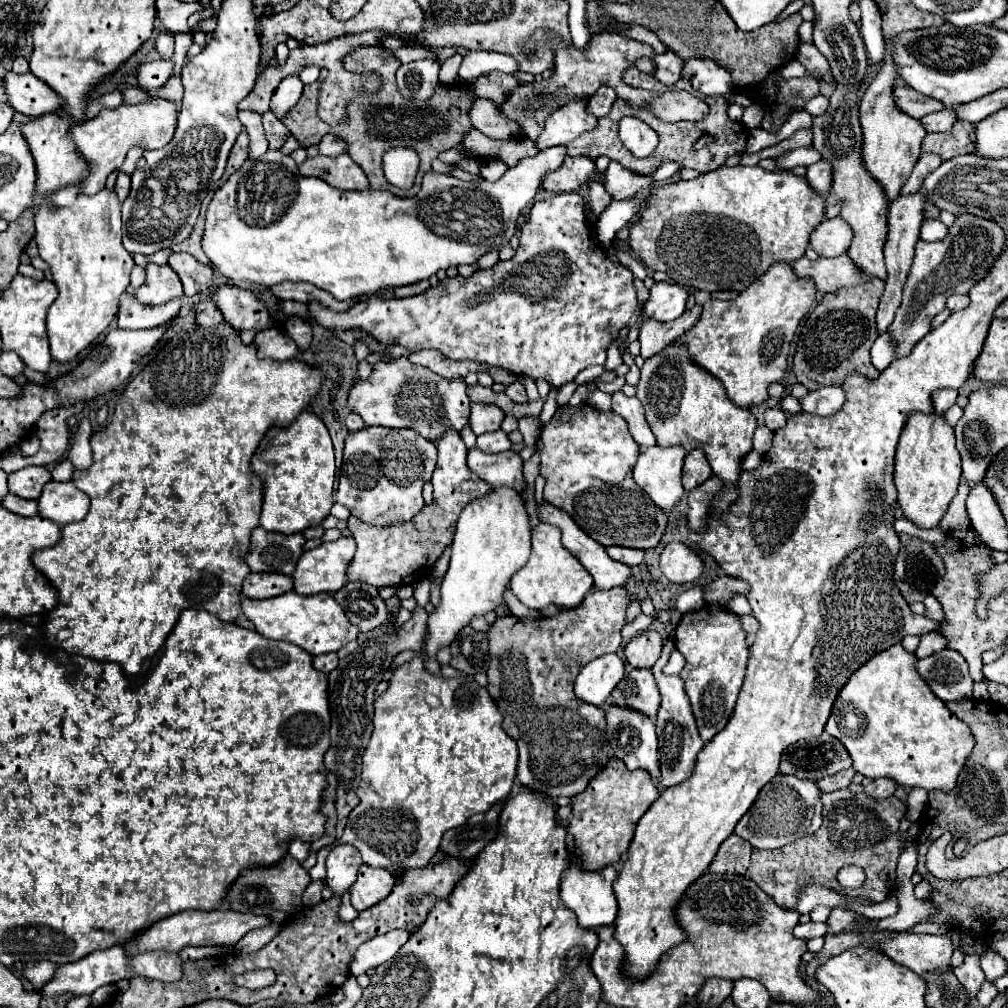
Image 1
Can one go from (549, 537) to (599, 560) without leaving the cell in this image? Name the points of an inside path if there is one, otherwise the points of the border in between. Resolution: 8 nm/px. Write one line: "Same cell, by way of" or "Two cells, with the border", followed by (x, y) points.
Two cells, with the border (539, 523), (549, 524), (560, 529), (561, 543), (564, 545), (564, 548), (569, 550), (594, 578), (593, 590)

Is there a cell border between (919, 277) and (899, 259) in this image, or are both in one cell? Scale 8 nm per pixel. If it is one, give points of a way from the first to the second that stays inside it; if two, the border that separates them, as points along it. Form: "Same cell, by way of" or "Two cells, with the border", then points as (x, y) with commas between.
Two cells, with the border (887, 331), (888, 326), (894, 321), (897, 309), (900, 307), (904, 284), (907, 282), (913, 264), (915, 247), (920, 242)

